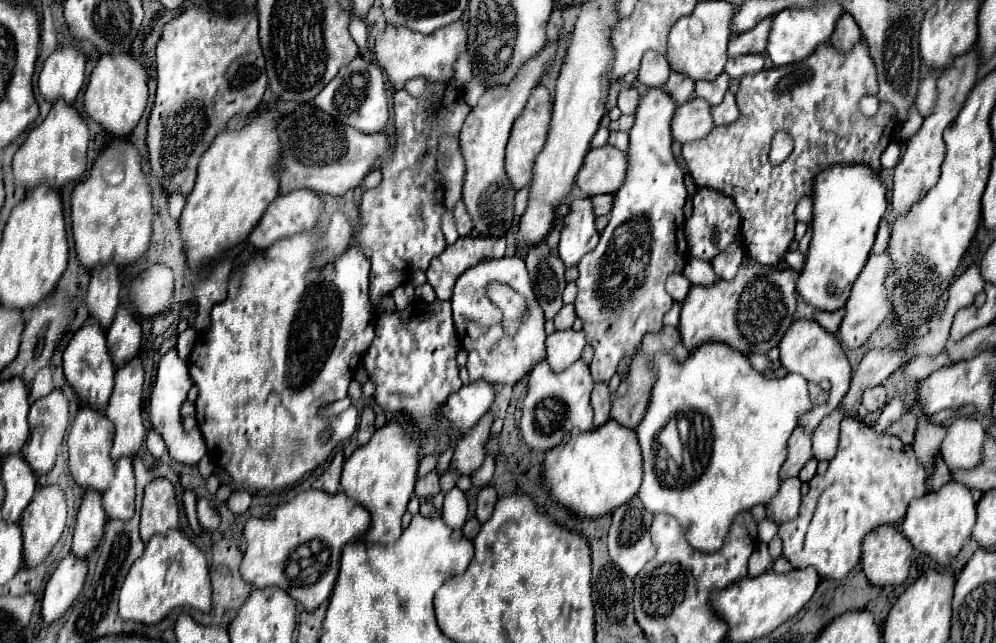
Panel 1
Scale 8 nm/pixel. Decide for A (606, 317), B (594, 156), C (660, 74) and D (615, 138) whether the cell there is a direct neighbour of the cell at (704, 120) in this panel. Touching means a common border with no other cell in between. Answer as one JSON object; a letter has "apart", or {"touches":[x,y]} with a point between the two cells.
{"A":{"touches":[671,124]},"B":"apart","C":"apart","D":"apart"}

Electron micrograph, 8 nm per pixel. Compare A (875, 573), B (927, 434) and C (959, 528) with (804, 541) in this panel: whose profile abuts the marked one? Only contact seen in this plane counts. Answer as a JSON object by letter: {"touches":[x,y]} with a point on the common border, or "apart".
{"A":{"touches":[871,530]},"B":{"touches":[919,461]},"C":{"touches":[908,505]}}

